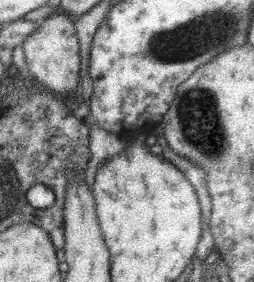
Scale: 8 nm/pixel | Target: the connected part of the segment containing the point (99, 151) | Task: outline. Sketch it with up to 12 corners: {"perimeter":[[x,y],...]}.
{"perimeter":[[82,107],[89,157],[83,173],[91,190],[97,165],[126,144],[118,134],[97,127]]}

